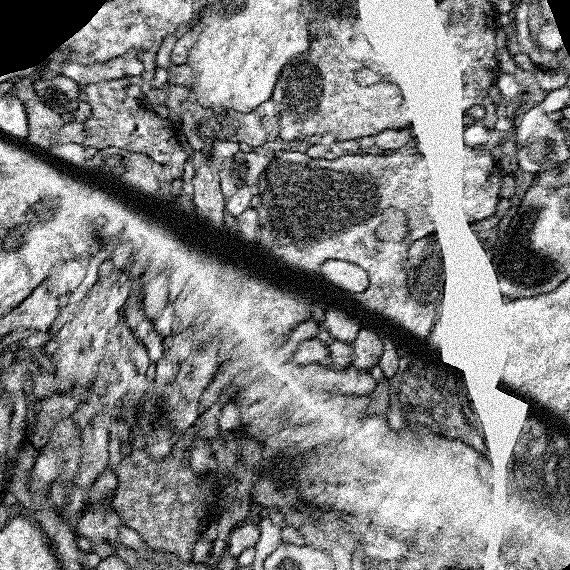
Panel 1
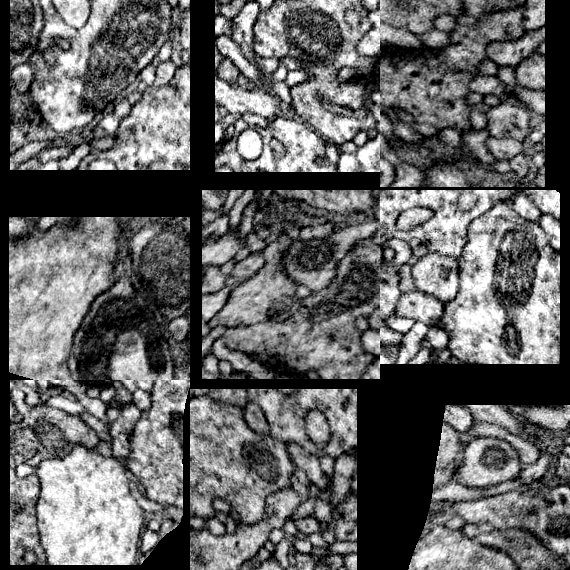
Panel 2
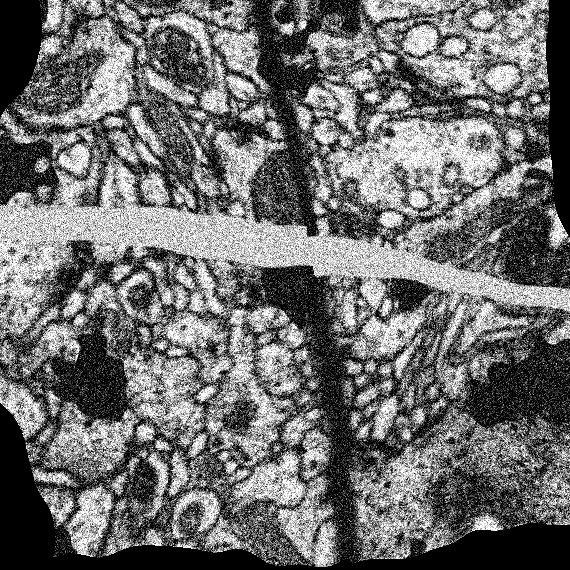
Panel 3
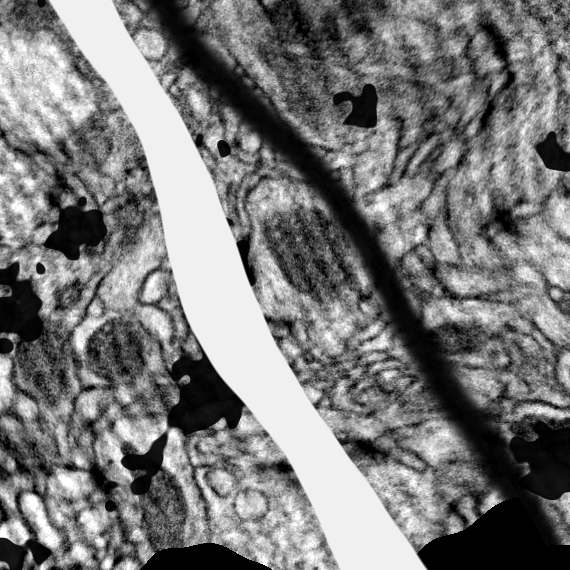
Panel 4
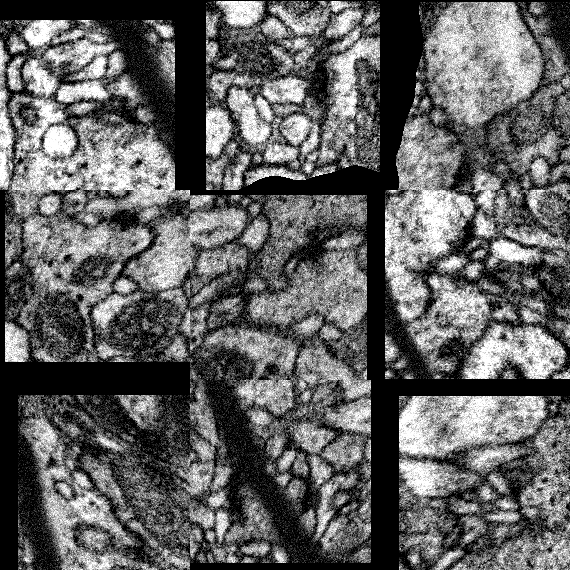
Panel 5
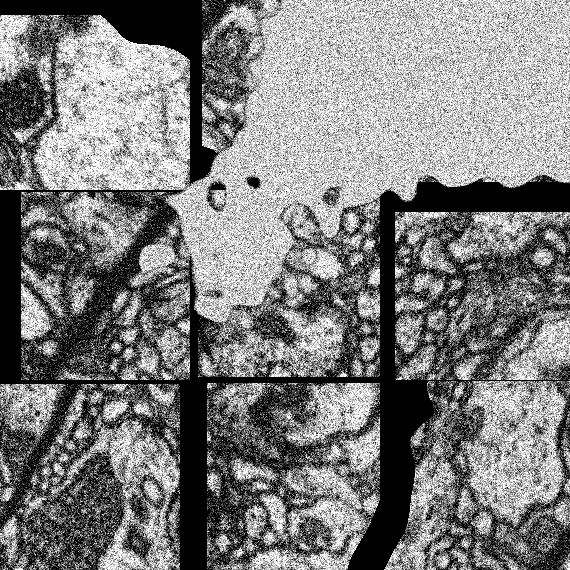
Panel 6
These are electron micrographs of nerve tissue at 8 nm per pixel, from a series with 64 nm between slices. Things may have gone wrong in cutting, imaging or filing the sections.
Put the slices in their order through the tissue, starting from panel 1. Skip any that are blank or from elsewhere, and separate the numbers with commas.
1, 6, 2, 5, 4, 3

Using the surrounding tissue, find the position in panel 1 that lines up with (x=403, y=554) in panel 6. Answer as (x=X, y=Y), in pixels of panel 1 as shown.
(x=108, y=29)

